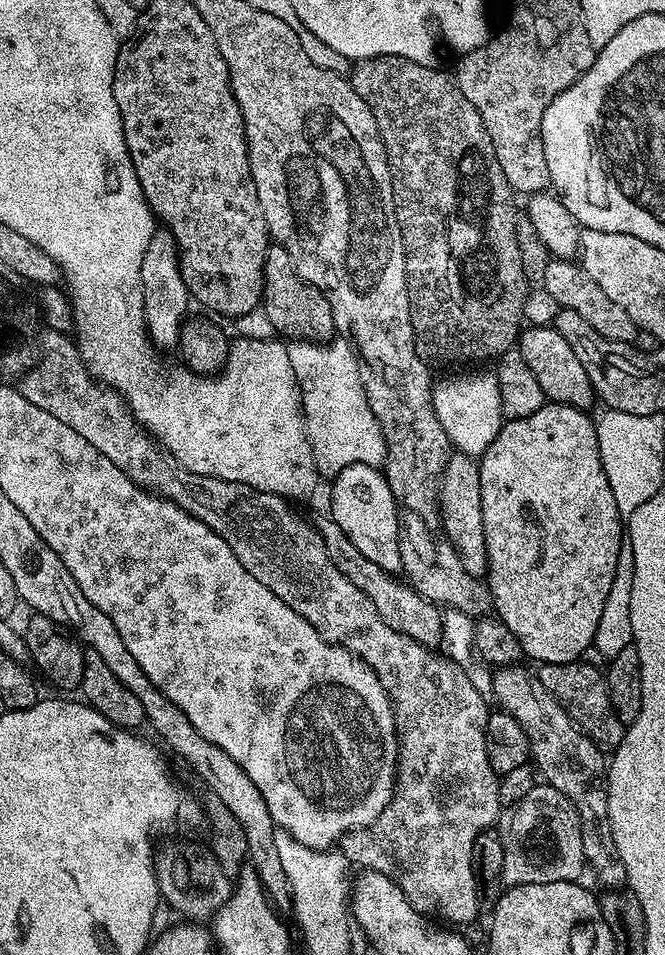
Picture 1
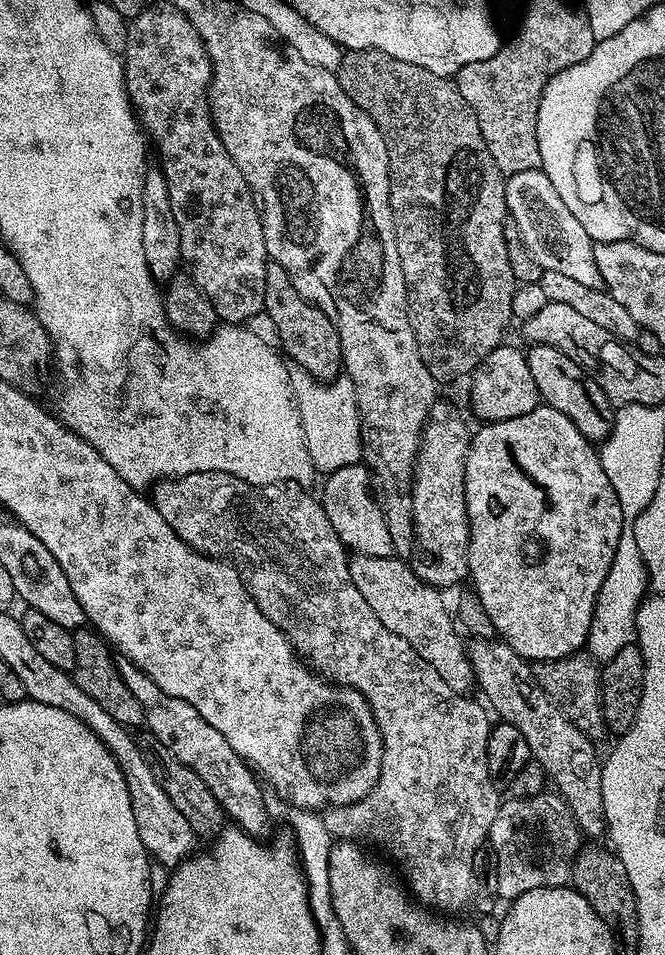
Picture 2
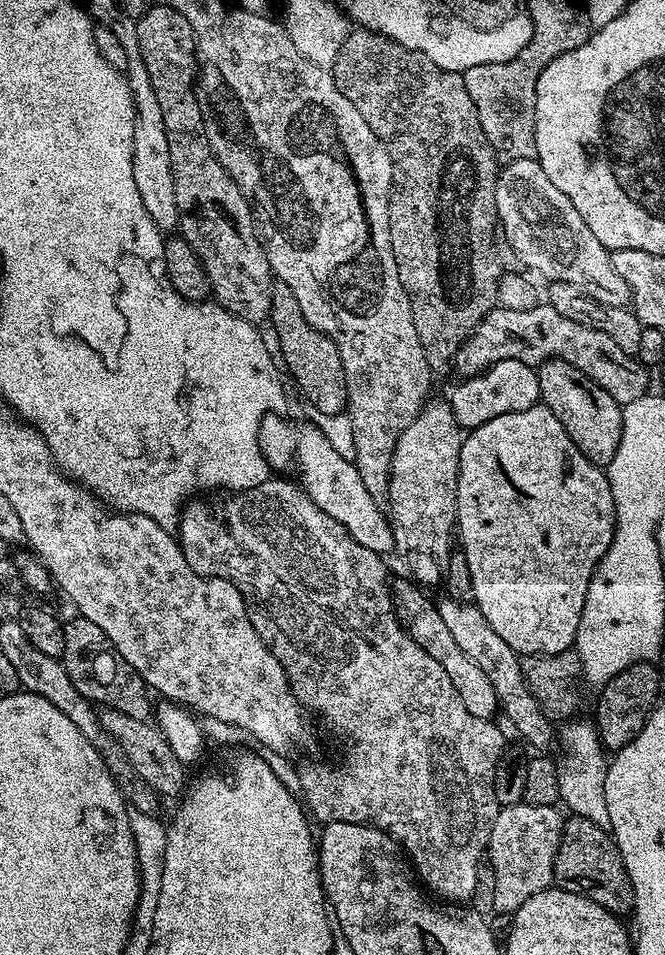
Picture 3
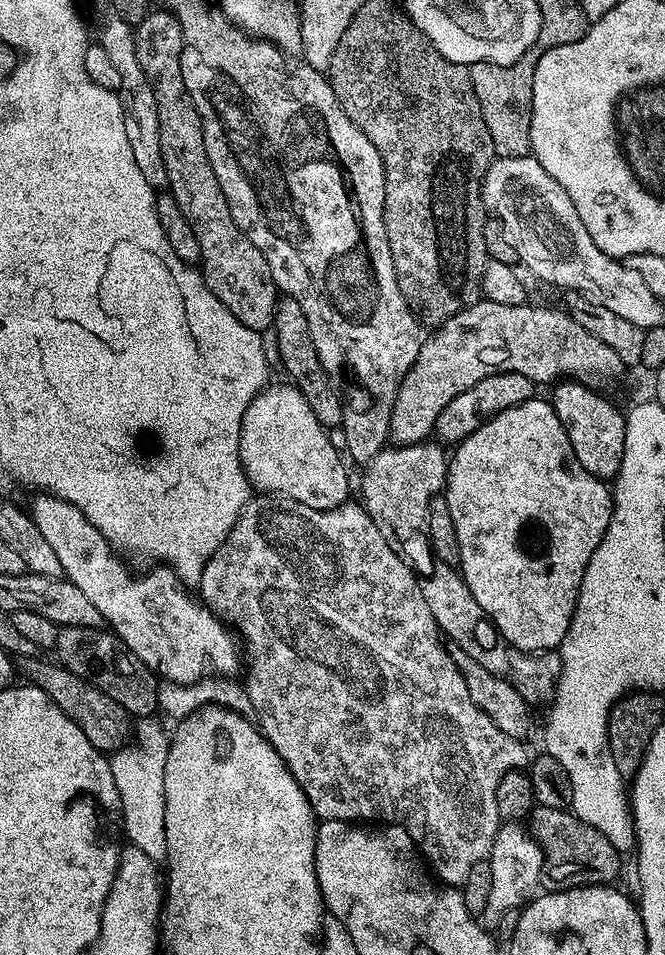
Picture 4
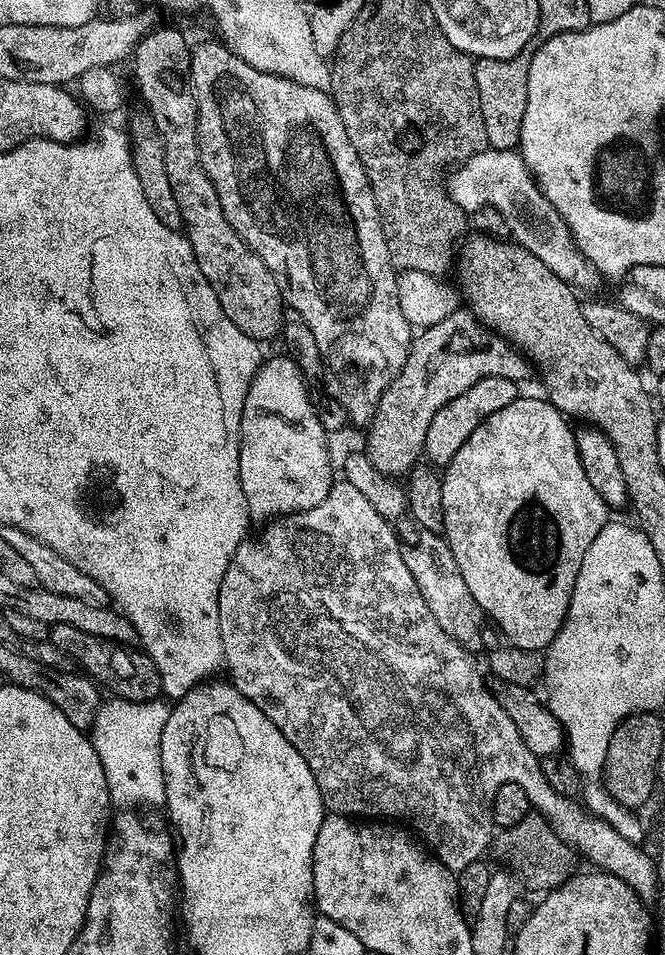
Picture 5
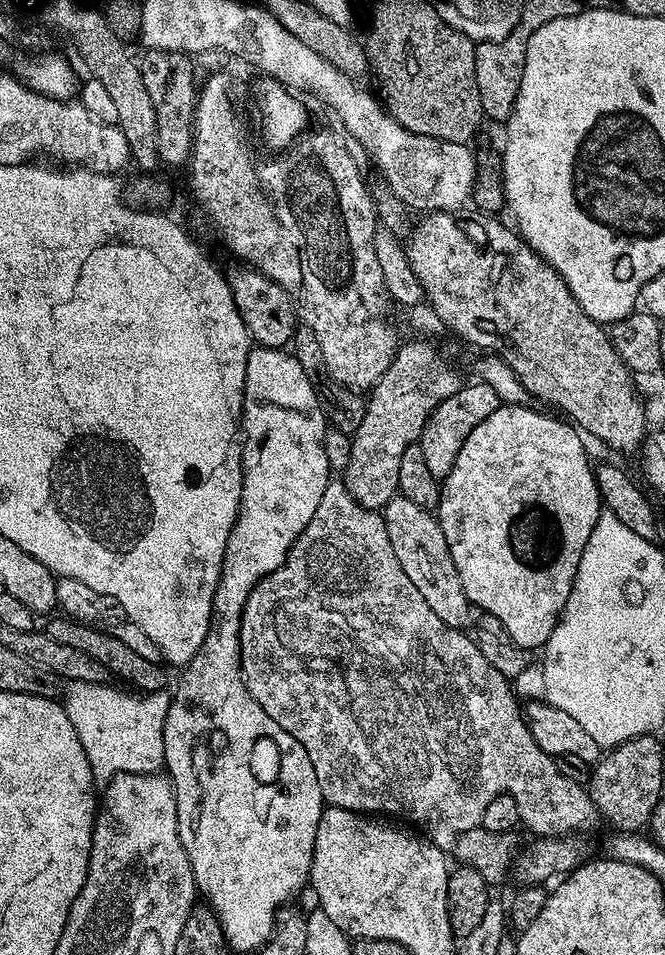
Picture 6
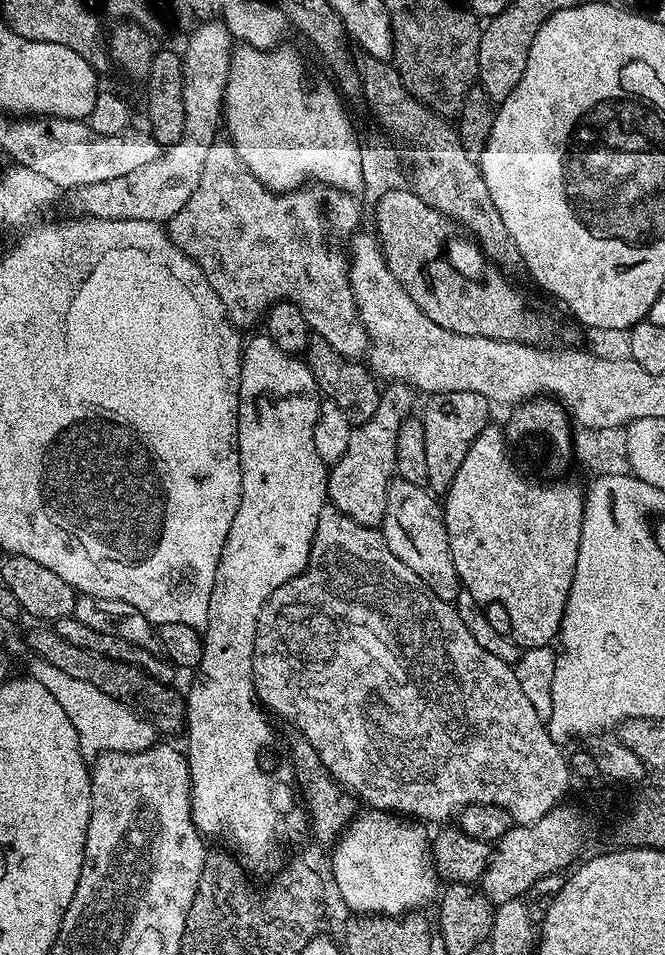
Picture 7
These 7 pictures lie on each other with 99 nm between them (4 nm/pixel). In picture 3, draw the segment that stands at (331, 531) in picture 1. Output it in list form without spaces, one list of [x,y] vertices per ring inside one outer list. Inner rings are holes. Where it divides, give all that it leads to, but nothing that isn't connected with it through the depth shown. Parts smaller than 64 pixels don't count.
[[[393,579],[390,584],[392,607],[396,619],[404,625],[410,639],[418,642],[418,646],[422,646],[422,650],[426,650],[426,654],[430,654],[430,658],[434,658],[434,662],[438,662],[438,666],[446,670],[446,678],[450,678],[454,690],[458,690],[458,698],[462,698],[462,706],[466,706],[466,710],[470,710],[474,718],[492,720],[497,715],[498,705],[494,686],[490,686],[490,678],[486,678],[485,672],[464,651],[458,650],[458,642],[454,642],[446,622],[442,622],[437,601],[435,599],[432,601],[428,597],[431,595],[411,579],[403,579]]]

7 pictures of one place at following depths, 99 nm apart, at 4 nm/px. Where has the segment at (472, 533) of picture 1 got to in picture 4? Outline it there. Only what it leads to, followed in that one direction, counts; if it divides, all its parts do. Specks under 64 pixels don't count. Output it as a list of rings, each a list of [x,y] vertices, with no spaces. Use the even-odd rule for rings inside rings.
[[[434,440],[385,446],[363,469],[364,477],[360,480],[362,507],[378,526],[382,538],[390,542],[392,549],[420,578],[430,575],[438,563],[428,537],[428,507],[436,496],[443,493],[448,478],[450,456],[444,451],[445,445]]]

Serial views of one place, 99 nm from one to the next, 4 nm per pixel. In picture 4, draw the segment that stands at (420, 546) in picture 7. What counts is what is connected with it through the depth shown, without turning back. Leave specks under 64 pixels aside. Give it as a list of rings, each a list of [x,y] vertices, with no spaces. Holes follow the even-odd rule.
[[[437,563],[436,569],[430,575],[423,577],[420,585],[422,598],[426,598],[426,606],[430,606],[430,614],[434,614],[434,622],[445,637],[453,641],[455,647],[466,650],[474,662],[486,666],[495,676],[504,676],[508,670],[510,655],[507,647],[500,648],[502,637],[492,621],[488,619],[482,606],[474,602],[474,594],[470,594],[470,586],[466,586],[463,576],[455,567]]]

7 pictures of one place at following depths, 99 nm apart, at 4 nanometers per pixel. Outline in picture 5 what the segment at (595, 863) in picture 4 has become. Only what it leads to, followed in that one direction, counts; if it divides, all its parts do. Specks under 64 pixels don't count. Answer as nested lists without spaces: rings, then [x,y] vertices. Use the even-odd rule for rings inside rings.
[[[533,810],[518,826],[497,831],[496,852],[505,860],[507,867],[522,881],[525,889],[533,888],[539,894],[553,892],[577,871],[577,853],[552,828],[552,823]]]

